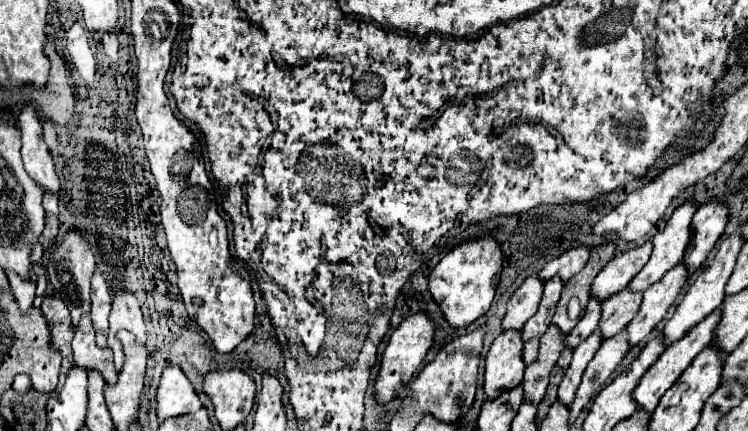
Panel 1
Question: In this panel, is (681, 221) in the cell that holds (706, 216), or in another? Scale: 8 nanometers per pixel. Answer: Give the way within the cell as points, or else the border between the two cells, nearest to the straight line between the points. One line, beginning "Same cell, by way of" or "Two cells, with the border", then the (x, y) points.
Two cells, with the border (682, 262), (683, 257), (685, 256), (685, 249), (688, 249), (689, 246), (691, 234), (691, 221), (693, 215), (697, 212), (698, 208)

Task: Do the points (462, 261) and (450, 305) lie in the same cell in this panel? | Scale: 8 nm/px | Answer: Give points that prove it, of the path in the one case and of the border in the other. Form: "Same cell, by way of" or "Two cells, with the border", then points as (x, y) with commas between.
Same cell, by way of (455, 280)

